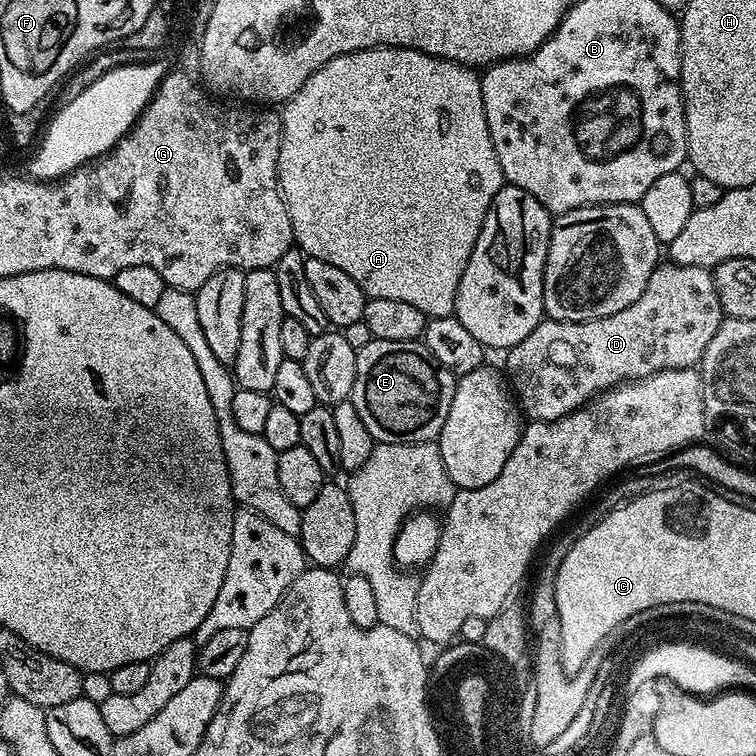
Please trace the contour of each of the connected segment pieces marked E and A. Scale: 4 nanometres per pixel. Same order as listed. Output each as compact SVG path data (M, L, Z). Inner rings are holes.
M371 340L356 352L356 373L351 402L376 444L427 444L443 429L457 377L420 340Z
M409 48L358 50L334 58L326 62L326 66L310 74L310 78L306 78L306 82L292 95L291 100L283 105L280 121L284 135L278 154L280 191L284 194L290 214L295 247L305 257L322 258L322 262L330 262L330 266L338 266L338 270L350 274L350 278L354 278L354 282L362 286L365 297L398 298L398 302L407 302L408 305L417 307L429 318L453 315L456 311L458 282L462 282L466 262L470 262L474 242L478 242L486 210L490 210L494 194L498 194L498 190L506 183L498 154L494 154L494 142L490 138L490 126L486 110L482 106L480 76L464 64L455 64Z

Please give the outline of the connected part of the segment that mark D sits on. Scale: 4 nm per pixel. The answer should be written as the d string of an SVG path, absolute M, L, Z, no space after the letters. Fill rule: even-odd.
M661 262L657 264L654 274L650 274L650 282L646 282L646 290L642 290L642 298L638 298L638 302L633 302L631 306L626 306L626 310L618 310L618 314L610 314L606 318L598 318L597 320L583 320L577 324L567 324L564 320L549 320L547 318L540 321L540 324L524 341L518 346L507 349L508 368L506 367L506 377L511 385L512 391L515 393L516 400L519 401L519 406L522 409L523 415L529 421L534 420L557 420L563 416L569 416L571 412L576 412L582 405L588 403L594 396L600 395L602 392L607 392L616 387L618 384L625 383L630 380L640 380L643 376L653 376L656 372L662 370L670 370L671 368L696 368L700 363L702 354L706 350L706 346L710 346L710 338L714 338L714 334L718 334L718 326L720 321L725 319L724 311L718 300L718 290L716 289L716 277L709 269L699 268L698 266L682 266L681 264L673 264L671 262ZM570 346L570 350L576 352L576 346L580 352L578 356L578 376L576 378L556 378L556 382L552 384L528 384L528 370L530 366L542 366L542 362L546 362L550 350L558 352L560 348Z

